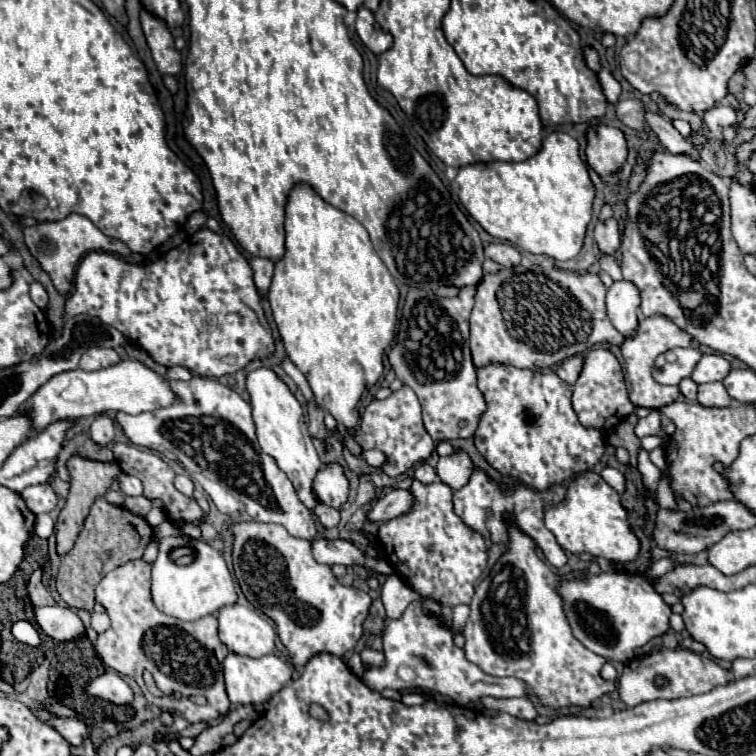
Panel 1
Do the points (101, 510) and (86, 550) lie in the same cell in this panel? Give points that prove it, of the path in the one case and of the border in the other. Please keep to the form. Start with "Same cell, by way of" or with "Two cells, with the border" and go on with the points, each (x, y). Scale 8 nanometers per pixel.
Same cell, by way of (103, 535)

